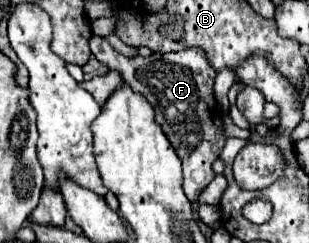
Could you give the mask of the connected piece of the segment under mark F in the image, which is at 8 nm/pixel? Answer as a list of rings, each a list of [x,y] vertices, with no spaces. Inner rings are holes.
[[[91,36],[89,46],[101,64],[107,64],[111,70],[119,70],[123,80],[149,100],[157,114],[157,122],[161,124],[165,136],[173,142],[173,148],[183,162],[185,194],[191,202],[197,202],[203,188],[215,178],[211,166],[225,146],[221,108],[213,96],[213,82],[217,72],[213,70],[205,52],[199,48],[183,48],[175,54],[125,58],[117,54],[117,50],[111,48],[111,44],[101,36]]]

